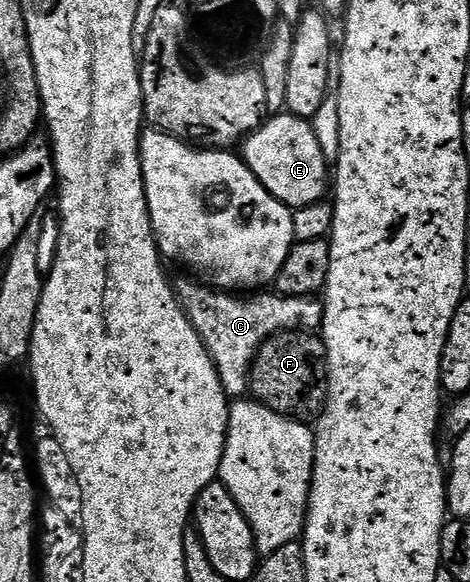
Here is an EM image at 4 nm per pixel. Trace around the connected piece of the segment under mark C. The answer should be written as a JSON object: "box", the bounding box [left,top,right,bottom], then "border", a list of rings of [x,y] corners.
{"box":[177,281,324,399],"border":[[[194,281],[177,282],[178,301],[192,327],[196,327],[220,375],[220,383],[227,398],[238,399],[247,392],[253,357],[267,338],[287,331],[321,330],[324,305],[314,297],[284,297],[274,291],[262,291],[257,295],[235,295]]]}

